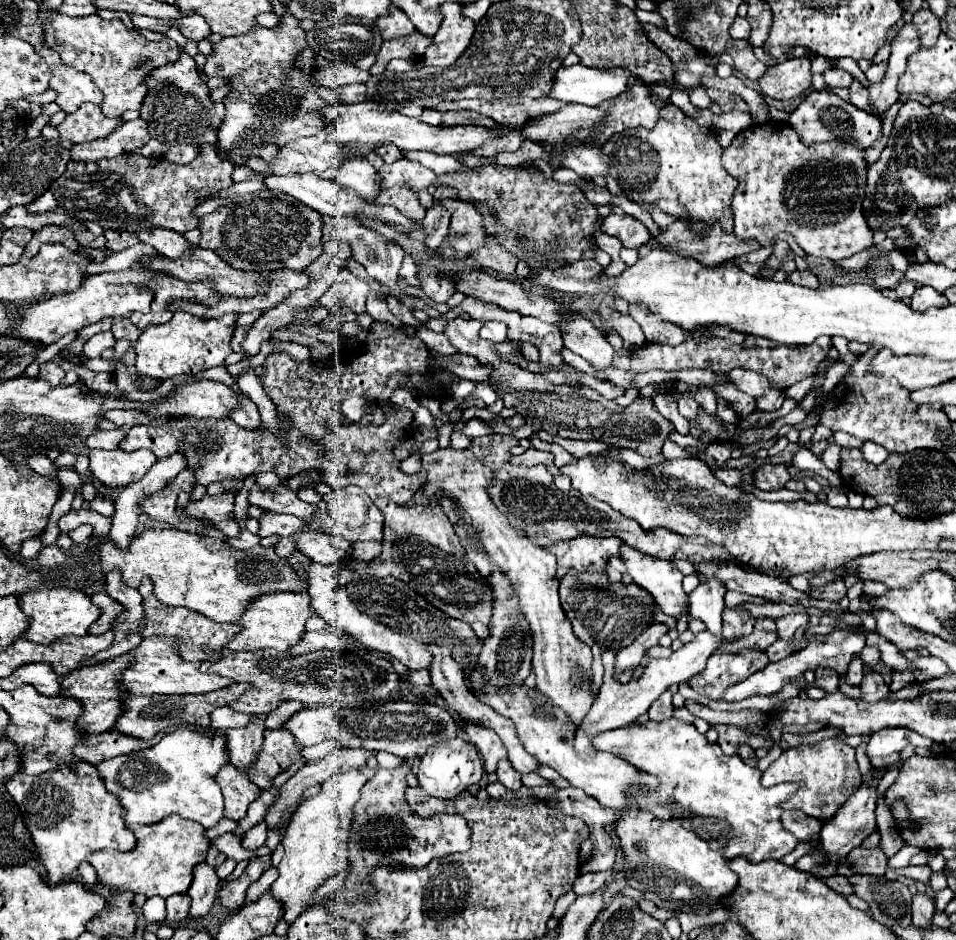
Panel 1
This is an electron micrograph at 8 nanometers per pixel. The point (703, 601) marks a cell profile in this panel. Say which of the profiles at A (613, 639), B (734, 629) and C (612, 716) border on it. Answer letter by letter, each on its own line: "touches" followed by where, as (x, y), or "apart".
A: apart
B: touches (721, 623)
C: touches (714, 634)

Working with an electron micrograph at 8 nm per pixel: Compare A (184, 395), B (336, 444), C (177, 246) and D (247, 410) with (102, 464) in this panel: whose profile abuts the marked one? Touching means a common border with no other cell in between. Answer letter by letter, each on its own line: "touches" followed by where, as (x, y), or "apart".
A: apart
B: touches (138, 449)
C: apart
D: apart

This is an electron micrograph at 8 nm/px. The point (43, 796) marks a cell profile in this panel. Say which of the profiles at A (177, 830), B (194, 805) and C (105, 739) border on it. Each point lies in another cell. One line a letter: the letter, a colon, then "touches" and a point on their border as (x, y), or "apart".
A: touches (118, 850)
B: touches (112, 794)
C: touches (88, 762)

